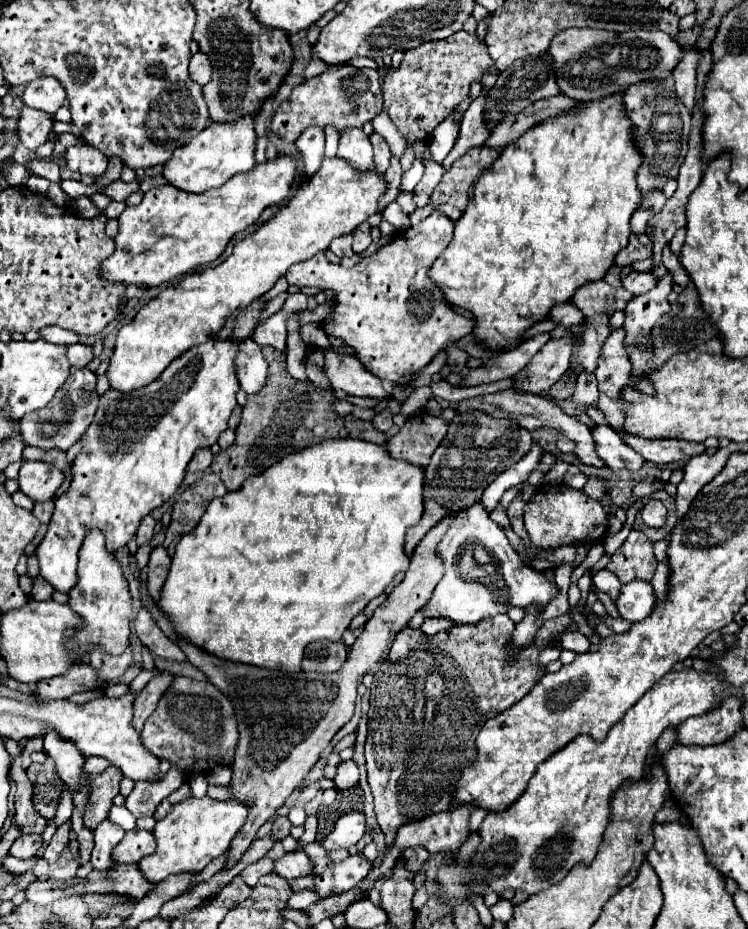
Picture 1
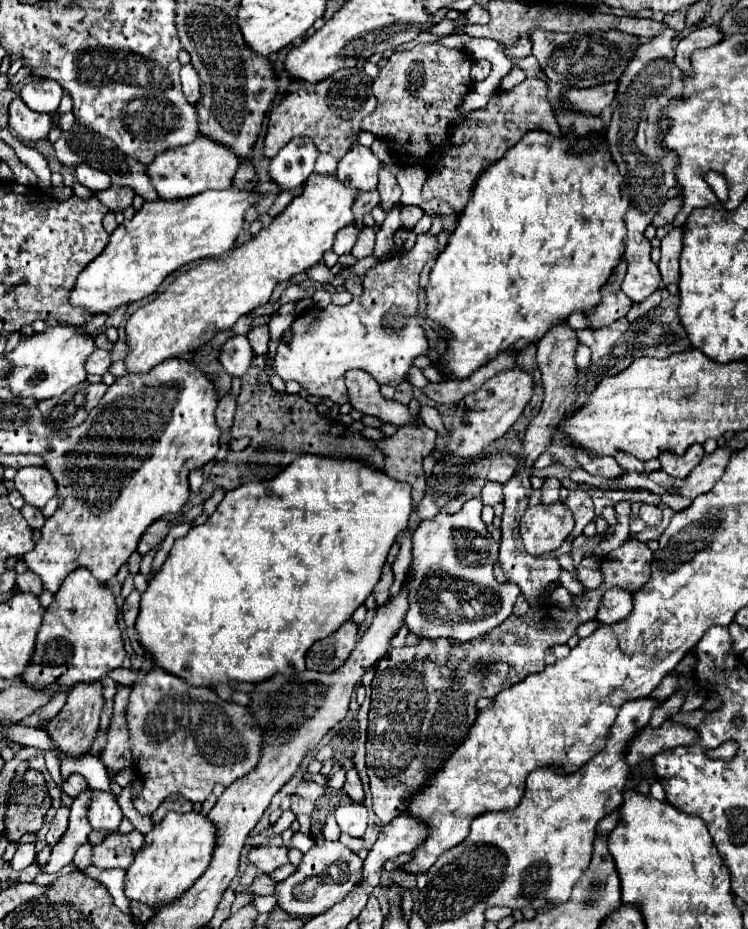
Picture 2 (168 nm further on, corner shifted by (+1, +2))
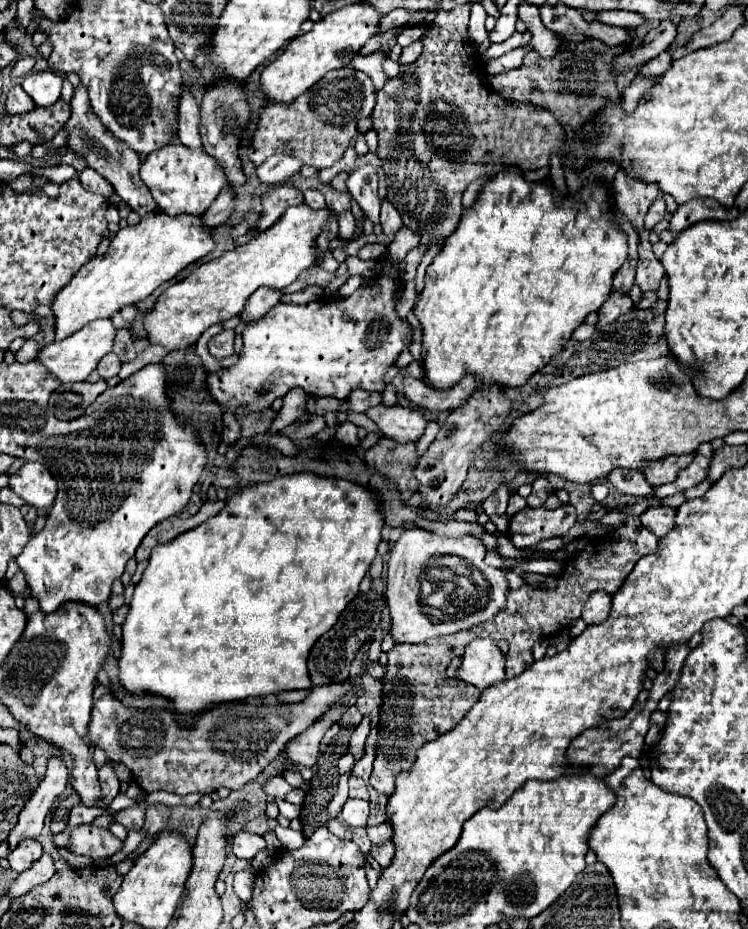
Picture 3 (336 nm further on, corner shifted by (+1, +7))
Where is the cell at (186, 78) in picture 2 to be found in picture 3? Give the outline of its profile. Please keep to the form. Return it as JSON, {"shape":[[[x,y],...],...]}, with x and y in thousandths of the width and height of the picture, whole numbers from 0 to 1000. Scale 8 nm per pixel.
{"shape":[[[245,99],[239,112],[239,142],[237,149],[250,159],[269,159],[266,149],[266,114],[255,99]]]}

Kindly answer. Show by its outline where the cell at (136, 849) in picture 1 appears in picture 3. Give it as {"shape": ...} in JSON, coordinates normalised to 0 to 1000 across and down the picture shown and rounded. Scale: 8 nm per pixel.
{"shape":[[[123,886],[110,887],[95,893],[95,902],[87,913],[103,921],[116,924],[146,924],[162,915],[162,906],[154,906],[154,900],[143,891],[132,891]]]}

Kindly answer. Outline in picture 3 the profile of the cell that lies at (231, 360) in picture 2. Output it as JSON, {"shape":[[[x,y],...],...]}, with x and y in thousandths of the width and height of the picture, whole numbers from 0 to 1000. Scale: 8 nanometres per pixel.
{"shape":[[[295,355],[293,360],[287,360],[279,366],[279,381],[290,388],[306,385],[311,381],[311,366],[314,366],[314,357],[311,355]]]}

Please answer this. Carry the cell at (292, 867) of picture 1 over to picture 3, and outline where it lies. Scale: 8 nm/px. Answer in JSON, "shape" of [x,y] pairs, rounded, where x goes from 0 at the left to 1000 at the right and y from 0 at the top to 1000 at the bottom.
{"shape":[[[322,893],[322,896],[311,898],[311,902],[309,902],[309,913],[311,913],[311,919],[314,919],[317,924],[336,926],[344,917],[354,915],[354,913],[357,913],[357,909],[354,909],[352,900]]]}

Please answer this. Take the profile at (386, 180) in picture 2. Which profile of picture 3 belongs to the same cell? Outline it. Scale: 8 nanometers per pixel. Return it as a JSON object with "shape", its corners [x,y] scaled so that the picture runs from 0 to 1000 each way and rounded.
{"shape":[[[512,215],[512,224],[509,224],[509,245],[515,254],[525,254],[533,250],[536,245],[536,233],[528,226],[528,222],[520,215]]]}

